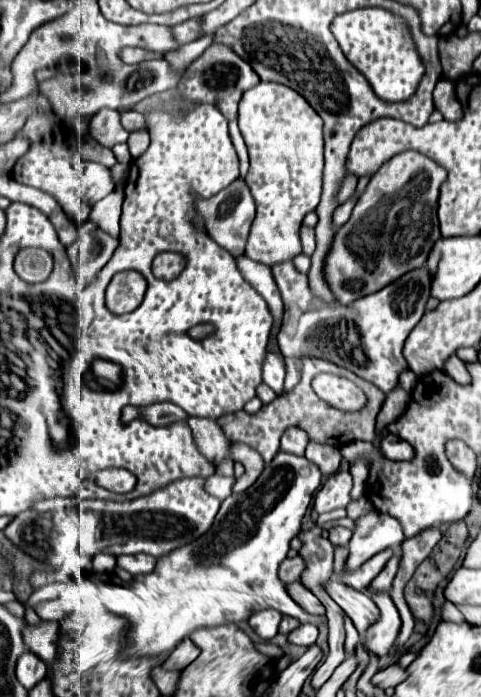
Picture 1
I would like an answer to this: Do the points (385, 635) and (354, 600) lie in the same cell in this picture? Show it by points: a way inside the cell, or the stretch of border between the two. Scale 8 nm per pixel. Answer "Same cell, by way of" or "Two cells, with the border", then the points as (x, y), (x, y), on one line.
Two cells, with the border (364, 636), (367, 629), (376, 623), (380, 615), (379, 608), (375, 605), (370, 594)

